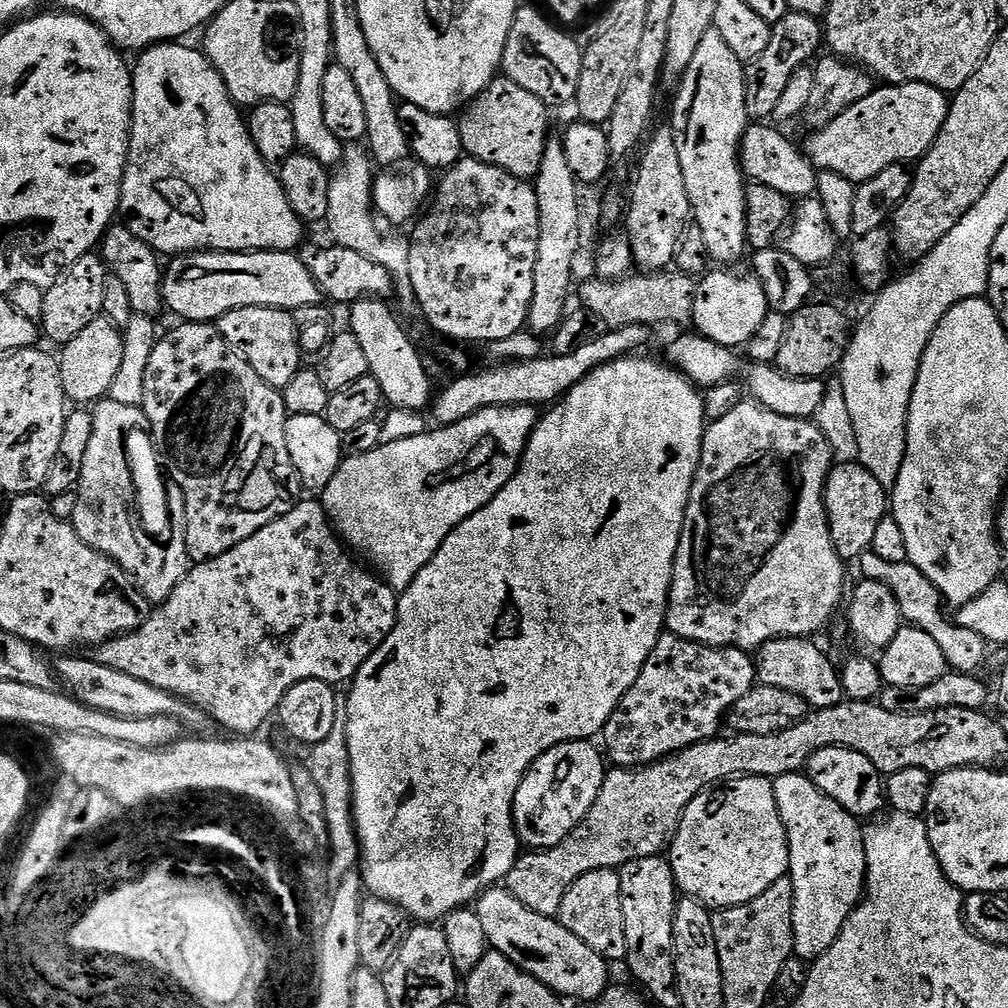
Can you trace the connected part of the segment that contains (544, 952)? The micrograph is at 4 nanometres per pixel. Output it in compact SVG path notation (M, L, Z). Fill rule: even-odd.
M493 886L480 893L474 910L478 918L482 918L482 927L486 930L489 945L510 958L514 966L538 978L538 982L542 982L550 991L569 1000L594 1002L608 988L609 961L586 946L586 942L582 942L578 934L570 934L570 930L566 930L559 919L543 916L522 906L522 902L518 902L518 898L514 898L507 887Z

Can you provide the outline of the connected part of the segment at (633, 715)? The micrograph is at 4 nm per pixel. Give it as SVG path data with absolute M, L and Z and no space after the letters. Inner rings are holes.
M665 634L660 637L660 641L654 646L650 658L646 658L646 666L642 666L642 674L638 674L634 686L630 686L630 690L624 695L622 702L614 710L614 714L610 714L602 733L602 741L604 740L604 744L602 743L603 751L606 753L607 759L617 768L638 768L645 764L652 764L655 760L662 760L674 752L686 750L703 740L711 740L713 736L721 735L726 724L728 711L734 706L734 702L738 702L740 698L746 698L746 694L750 694L750 690L757 687L757 684L756 661L745 649L711 648L708 644L699 644L681 636Z

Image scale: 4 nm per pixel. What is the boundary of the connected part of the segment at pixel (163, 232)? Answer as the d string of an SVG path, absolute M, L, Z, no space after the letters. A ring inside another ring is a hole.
M184 42L154 44L139 53L140 61L134 64L132 73L132 133L128 143L128 161L124 167L124 181L120 191L120 210L123 224L142 242L146 242L157 254L187 254L189 252L291 252L301 247L300 239L304 236L306 225L299 216L290 210L290 202L286 198L284 188L280 185L280 177L258 154L258 146L254 146L254 138L250 138L248 125L241 109L232 100L226 90L226 82L222 82L222 74L208 61L203 51L187 48Z

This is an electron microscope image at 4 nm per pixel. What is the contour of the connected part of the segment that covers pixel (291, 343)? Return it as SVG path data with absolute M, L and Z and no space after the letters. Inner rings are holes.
M246 306L238 310L230 310L218 322L222 338L235 348L237 354L246 358L250 366L271 388L282 390L294 374L298 374L302 367L302 357L298 346L298 330L296 317L291 312L283 312L281 308L267 308L266 306Z

